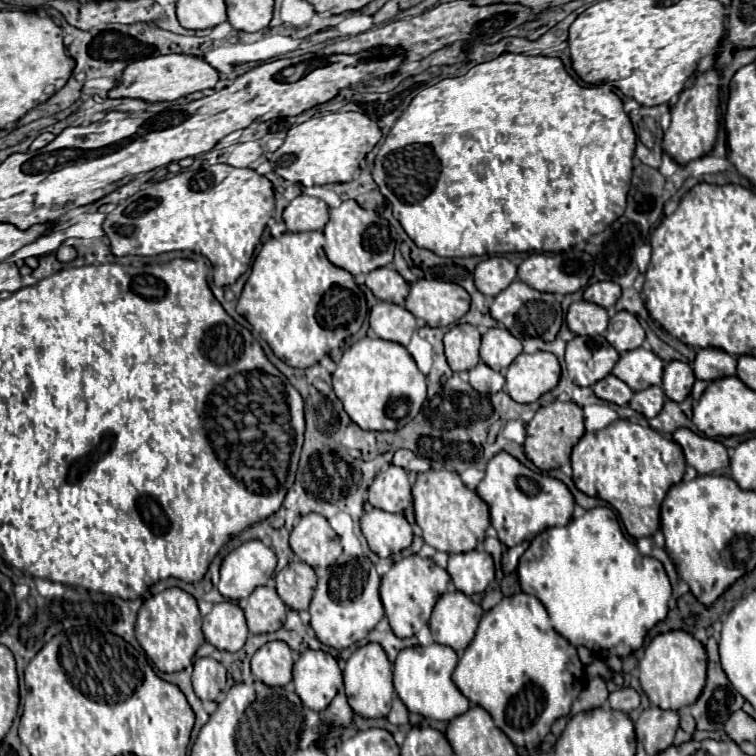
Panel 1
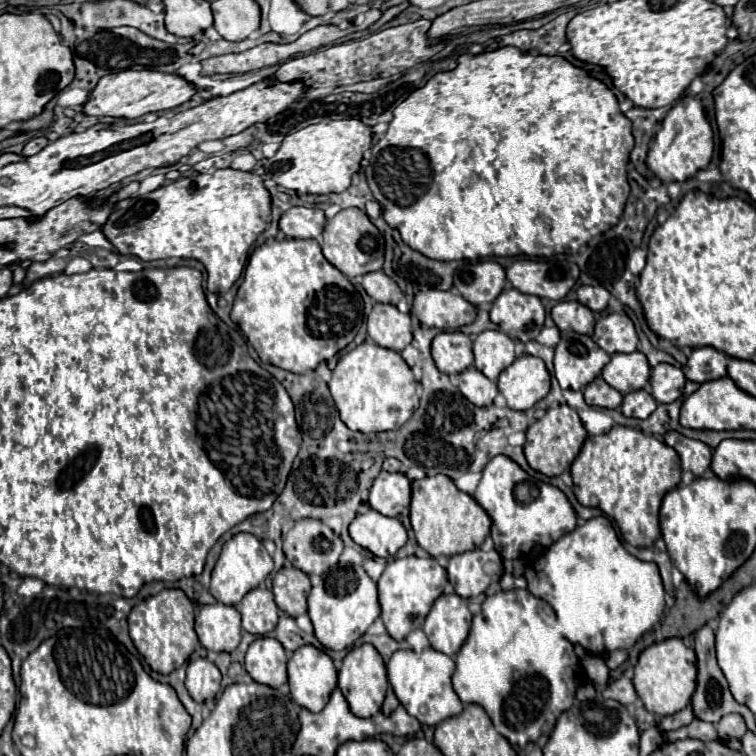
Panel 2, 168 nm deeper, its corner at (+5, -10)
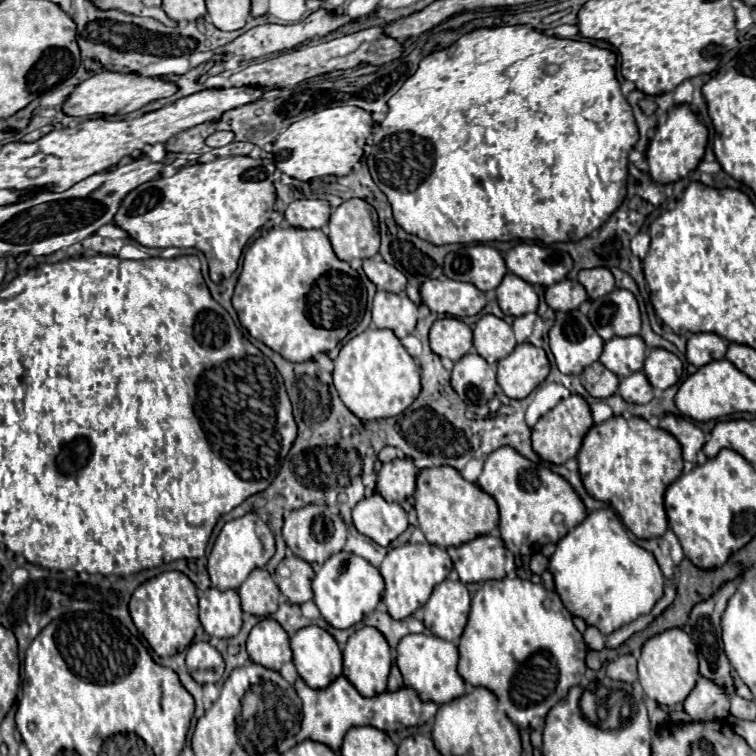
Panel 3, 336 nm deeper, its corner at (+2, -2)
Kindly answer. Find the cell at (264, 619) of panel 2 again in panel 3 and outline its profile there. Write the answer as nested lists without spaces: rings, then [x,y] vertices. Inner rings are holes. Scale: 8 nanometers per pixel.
[[[256,569],[240,585],[238,595],[242,599],[242,611],[256,617],[270,617],[278,611],[280,589],[266,569]]]

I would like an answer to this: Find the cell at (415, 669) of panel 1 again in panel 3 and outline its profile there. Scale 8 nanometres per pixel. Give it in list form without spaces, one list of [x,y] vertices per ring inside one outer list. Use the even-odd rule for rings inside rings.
[[[418,633],[418,635],[406,635],[400,639],[396,647],[396,665],[404,677],[404,685],[412,687],[420,699],[426,703],[448,703],[448,699],[458,699],[466,693],[464,681],[456,671],[458,663],[458,649],[454,643],[444,641],[432,633]]]

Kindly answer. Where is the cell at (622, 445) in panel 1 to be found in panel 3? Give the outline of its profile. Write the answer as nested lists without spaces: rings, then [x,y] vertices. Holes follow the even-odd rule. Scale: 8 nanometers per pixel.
[[[612,417],[586,433],[576,459],[588,495],[612,505],[638,539],[662,537],[666,533],[668,519],[664,511],[664,491],[680,477],[684,463],[682,447],[668,431],[654,429],[642,417]]]

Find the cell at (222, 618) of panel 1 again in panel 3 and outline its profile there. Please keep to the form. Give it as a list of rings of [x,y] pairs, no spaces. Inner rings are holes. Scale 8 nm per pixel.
[[[214,587],[200,591],[200,623],[210,637],[236,637],[242,627],[240,597],[236,591],[218,591]]]

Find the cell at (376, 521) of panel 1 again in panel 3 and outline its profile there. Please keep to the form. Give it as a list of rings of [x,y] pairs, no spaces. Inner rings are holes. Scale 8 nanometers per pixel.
[[[378,493],[362,499],[352,509],[354,527],[376,541],[382,547],[390,547],[390,543],[408,529],[408,515],[398,503],[384,501]]]

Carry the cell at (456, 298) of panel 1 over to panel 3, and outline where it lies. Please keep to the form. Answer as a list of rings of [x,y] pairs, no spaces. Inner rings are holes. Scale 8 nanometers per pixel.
[[[430,279],[420,287],[420,295],[422,303],[432,313],[458,319],[472,317],[486,307],[486,297],[480,289],[476,289],[472,283],[460,283],[452,279]]]

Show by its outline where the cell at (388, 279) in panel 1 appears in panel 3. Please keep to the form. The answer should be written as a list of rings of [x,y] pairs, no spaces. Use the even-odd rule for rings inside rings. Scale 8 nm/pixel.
[[[380,255],[364,261],[366,277],[382,291],[402,293],[406,289],[406,277],[392,265],[388,265]]]

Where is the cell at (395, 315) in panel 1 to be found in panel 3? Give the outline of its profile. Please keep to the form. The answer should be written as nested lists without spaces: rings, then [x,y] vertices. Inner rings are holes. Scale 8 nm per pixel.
[[[388,291],[376,293],[372,305],[372,321],[378,329],[390,329],[398,339],[404,339],[414,331],[416,317],[418,309],[408,297]]]

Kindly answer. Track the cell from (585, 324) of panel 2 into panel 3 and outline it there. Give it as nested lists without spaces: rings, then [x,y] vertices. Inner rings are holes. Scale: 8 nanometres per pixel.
[[[564,279],[546,289],[546,303],[554,311],[574,311],[584,301],[588,301],[584,287],[580,287],[580,283],[572,279]]]

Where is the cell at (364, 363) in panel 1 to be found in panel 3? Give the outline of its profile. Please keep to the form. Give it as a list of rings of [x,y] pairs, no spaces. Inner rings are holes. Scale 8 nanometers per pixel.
[[[370,327],[350,339],[340,349],[332,375],[342,403],[362,421],[396,417],[404,413],[420,393],[420,369],[400,339],[388,329]]]

